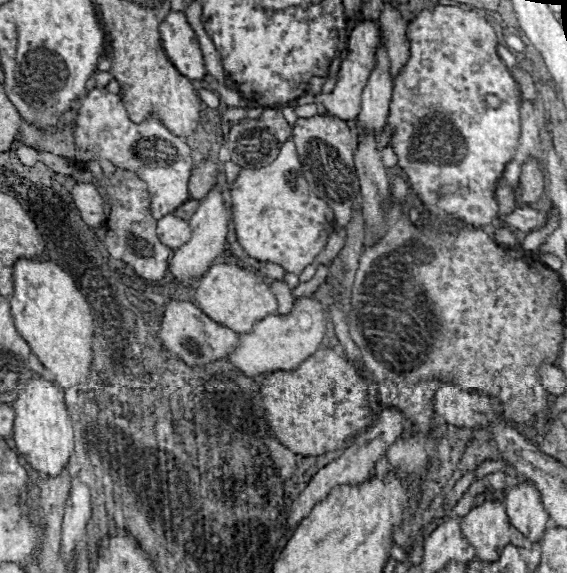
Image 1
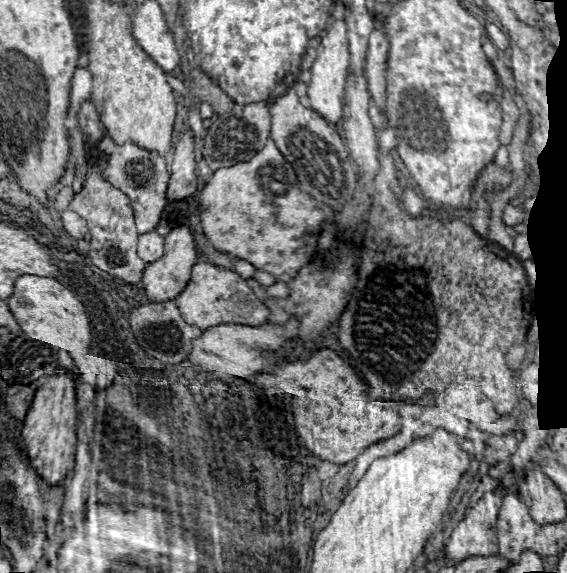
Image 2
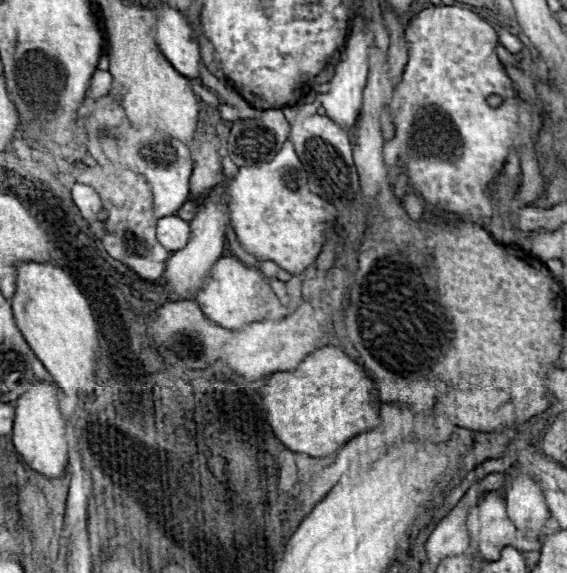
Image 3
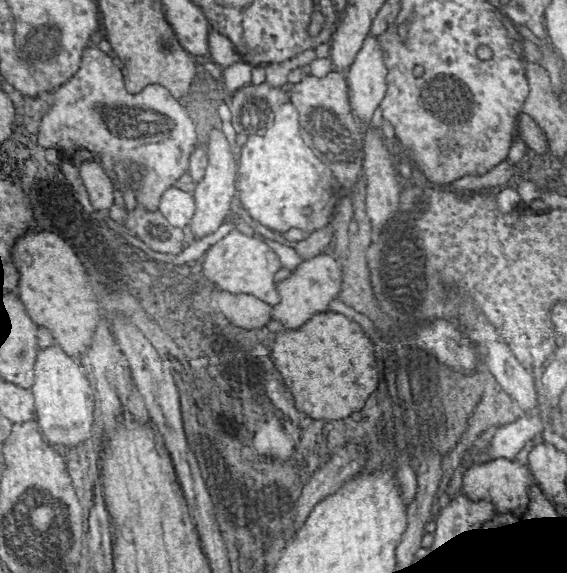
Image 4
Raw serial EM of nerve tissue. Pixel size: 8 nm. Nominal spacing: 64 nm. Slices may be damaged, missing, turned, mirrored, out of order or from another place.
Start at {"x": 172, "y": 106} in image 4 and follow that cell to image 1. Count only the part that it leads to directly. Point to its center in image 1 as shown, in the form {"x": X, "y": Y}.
{"x": 103, "y": 127}

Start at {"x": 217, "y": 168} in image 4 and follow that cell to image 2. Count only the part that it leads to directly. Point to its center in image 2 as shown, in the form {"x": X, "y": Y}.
{"x": 163, "y": 279}

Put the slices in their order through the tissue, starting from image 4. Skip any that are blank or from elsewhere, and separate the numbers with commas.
4, 1, 3, 2

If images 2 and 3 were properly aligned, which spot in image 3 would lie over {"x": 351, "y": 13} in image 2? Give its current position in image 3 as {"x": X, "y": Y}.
{"x": 369, "y": 28}

